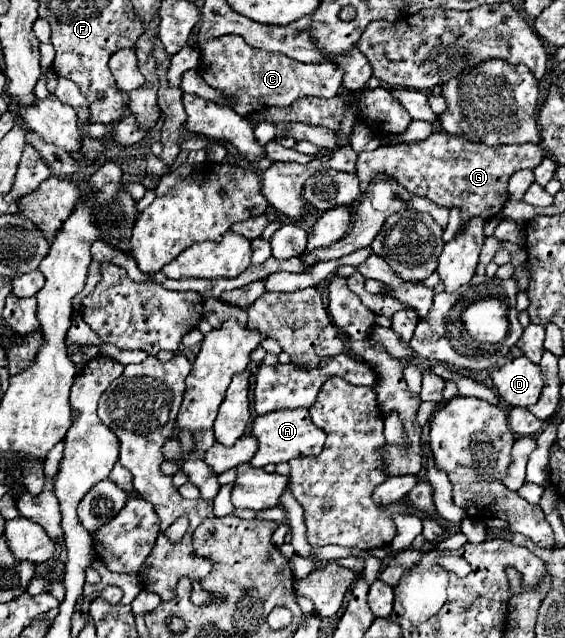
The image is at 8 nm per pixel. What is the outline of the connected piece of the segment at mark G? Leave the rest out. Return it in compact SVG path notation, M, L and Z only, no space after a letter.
M433 133L423 141L415 143L397 143L389 147L379 147L375 151L361 151L357 155L357 177L361 181L361 191L365 191L367 183L373 181L373 175L377 173L387 173L389 177L397 179L409 193L421 195L431 199L437 205L453 207L457 205L461 209L461 223L465 223L471 217L483 217L483 219L493 219L505 205L507 201L507 181L509 177L519 171L519 169L533 169L541 159L543 159L543 147L525 143L525 145L485 145L485 143L473 143L467 141L459 135L451 133Z

